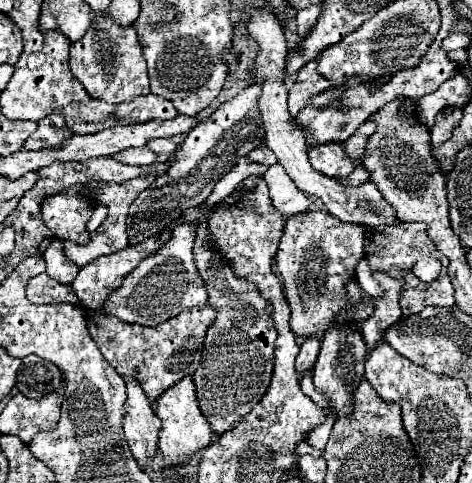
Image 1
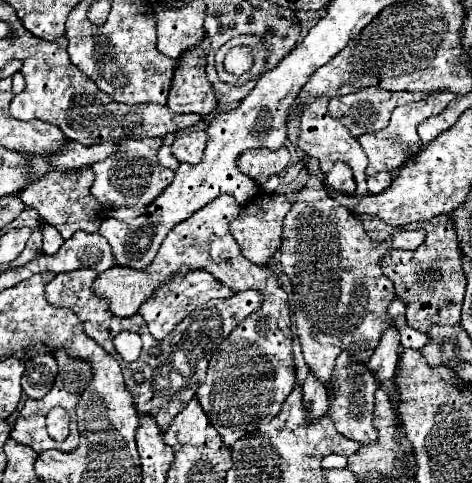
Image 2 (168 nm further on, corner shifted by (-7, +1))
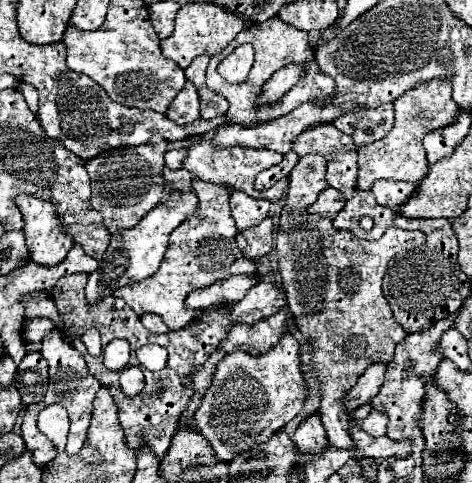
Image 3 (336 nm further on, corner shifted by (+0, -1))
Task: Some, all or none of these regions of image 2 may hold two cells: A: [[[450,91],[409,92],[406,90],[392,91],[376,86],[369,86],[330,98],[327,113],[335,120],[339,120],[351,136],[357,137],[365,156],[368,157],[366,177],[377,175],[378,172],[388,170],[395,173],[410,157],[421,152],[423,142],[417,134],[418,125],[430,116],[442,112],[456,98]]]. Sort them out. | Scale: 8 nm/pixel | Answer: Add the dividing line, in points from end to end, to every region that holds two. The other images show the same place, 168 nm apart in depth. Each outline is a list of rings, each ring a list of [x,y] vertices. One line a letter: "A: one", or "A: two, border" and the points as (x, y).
A: two, border (443, 91), (398, 105), (383, 127), (357, 137)

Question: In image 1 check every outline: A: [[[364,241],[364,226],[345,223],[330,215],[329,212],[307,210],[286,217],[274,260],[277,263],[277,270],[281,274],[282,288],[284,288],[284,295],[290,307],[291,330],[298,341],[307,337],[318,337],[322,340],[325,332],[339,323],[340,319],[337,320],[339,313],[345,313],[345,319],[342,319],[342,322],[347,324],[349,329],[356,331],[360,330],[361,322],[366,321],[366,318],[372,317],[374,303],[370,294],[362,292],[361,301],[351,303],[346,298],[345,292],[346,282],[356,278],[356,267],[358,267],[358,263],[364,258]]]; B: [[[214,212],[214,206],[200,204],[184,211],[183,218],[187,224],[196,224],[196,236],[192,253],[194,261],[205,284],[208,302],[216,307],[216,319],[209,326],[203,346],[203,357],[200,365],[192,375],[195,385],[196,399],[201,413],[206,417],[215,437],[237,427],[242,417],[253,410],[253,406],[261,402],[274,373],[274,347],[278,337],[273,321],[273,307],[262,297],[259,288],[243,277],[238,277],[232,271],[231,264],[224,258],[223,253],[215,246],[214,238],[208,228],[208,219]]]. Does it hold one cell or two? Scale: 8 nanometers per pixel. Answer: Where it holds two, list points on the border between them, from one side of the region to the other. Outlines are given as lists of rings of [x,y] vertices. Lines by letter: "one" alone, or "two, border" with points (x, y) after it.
A: one
B: one

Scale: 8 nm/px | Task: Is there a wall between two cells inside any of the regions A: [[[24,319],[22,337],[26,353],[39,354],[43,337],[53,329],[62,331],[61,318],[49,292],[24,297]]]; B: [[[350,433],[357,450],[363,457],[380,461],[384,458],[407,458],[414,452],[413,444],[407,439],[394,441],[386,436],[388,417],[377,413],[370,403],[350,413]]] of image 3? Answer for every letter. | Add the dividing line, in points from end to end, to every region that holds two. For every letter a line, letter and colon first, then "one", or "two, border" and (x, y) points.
A: two, border (25, 320), (38, 316), (48, 317), (55, 324), (56, 328)
B: two, border (351, 420), (360, 429), (365, 430), (371, 435), (385, 435)

